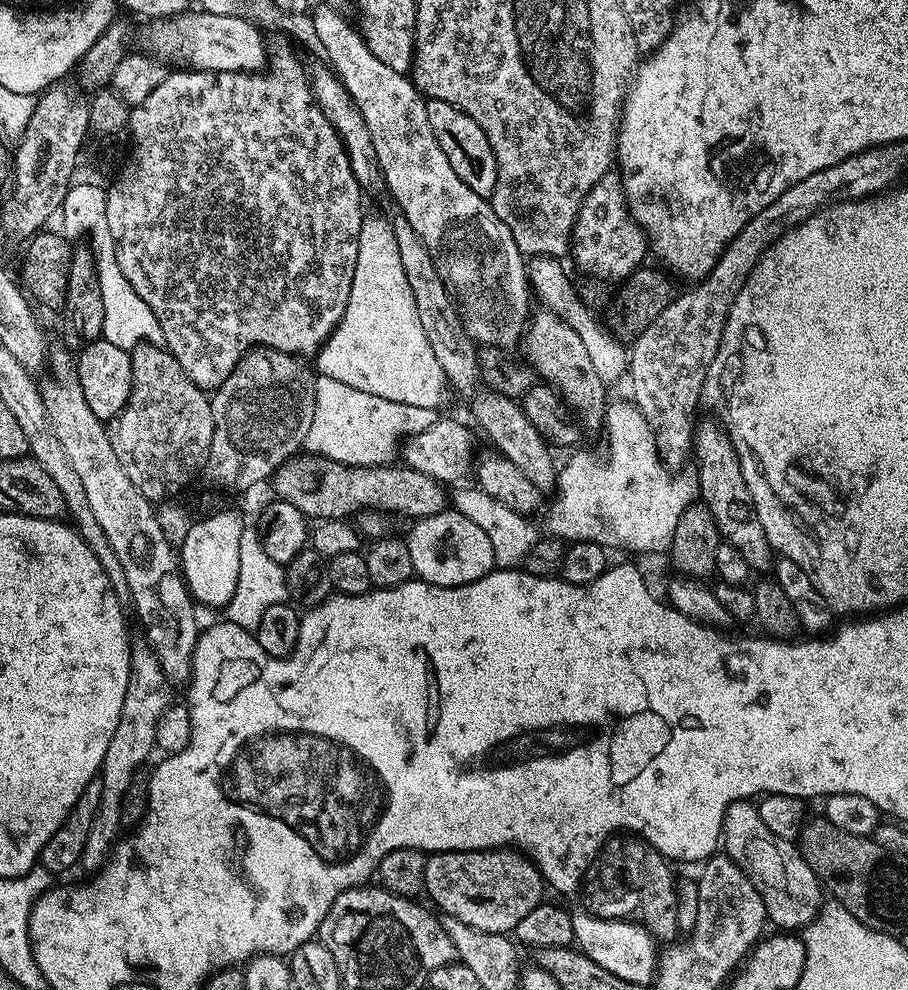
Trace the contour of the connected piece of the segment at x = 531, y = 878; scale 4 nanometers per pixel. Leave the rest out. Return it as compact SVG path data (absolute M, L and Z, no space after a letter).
M479 850L479 851L449 851L449 852L433 852L427 857L428 860L424 864L424 888L428 891L428 896L441 908L440 912L450 918L456 918L460 922L464 922L466 926L476 928L482 932L503 933L507 924L508 927L515 925L516 920L521 912L525 911L529 906L537 903L541 899L540 884L542 888L542 877L536 869L535 864L528 859L527 856L516 850Z

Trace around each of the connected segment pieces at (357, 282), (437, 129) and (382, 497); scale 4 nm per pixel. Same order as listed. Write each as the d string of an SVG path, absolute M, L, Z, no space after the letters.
M384 214L377 215L365 215L360 221L358 239L354 244L354 263L350 268L350 283L347 285L346 299L343 301L344 313L341 314L336 329L329 336L327 333L326 339L315 353L315 371L357 390L366 391L367 394L381 395L382 398L388 398L393 402L439 409L440 399L444 396L444 390L446 391L443 370L435 361L434 354L431 353L431 344L427 342L422 326L419 325L414 297L406 272L402 268L391 224Z
M425 99L424 109L426 122L430 122L430 130L438 146L442 146L442 154L446 154L446 162L450 162L453 176L471 195L477 198L491 197L496 181L496 159L482 126L478 126L478 122L474 122L474 118L470 118L470 114L461 108L450 106L450 102Z
M301 453L290 457L277 468L272 478L272 486L275 490L273 493L279 499L290 502L305 517L311 519L314 517L314 520L320 520L329 519L334 515L346 516L346 513L354 506L366 504L364 505L365 507L386 514L389 514L388 512L400 512L412 516L411 518L419 518L443 512L447 507L445 487L430 475L420 473L407 466L402 466L400 469L394 467L394 464L374 466L349 465L332 461L319 454Z

